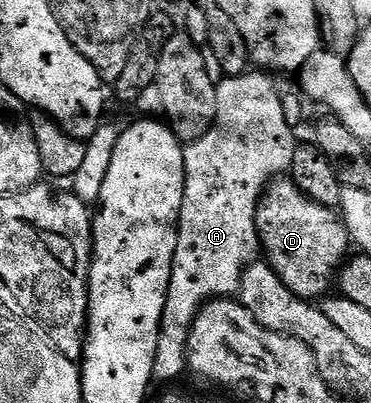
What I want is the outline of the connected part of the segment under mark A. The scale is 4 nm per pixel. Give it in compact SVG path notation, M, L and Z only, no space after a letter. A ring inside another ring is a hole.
M246 72L230 78L222 77L217 82L217 115L213 121L213 127L201 138L197 138L184 147L185 152L185 191L183 192L183 208L181 209L181 219L177 222L177 247L175 248L175 260L173 261L173 271L171 272L171 284L167 292L167 304L163 308L161 317L161 331L159 332L159 344L155 352L155 368L153 377L158 383L169 382L172 378L177 378L181 373L186 373L187 359L189 356L189 333L193 327L193 321L197 319L197 314L201 307L207 302L214 300L229 300L241 289L241 278L245 274L245 269L253 262L258 261L261 250L261 237L257 235L257 206L261 202L261 197L265 195L265 189L270 182L282 177L292 167L293 157L299 145L295 130L287 124L284 116L284 100L282 91L277 91L277 86L272 82L270 75L265 72L253 74Z

